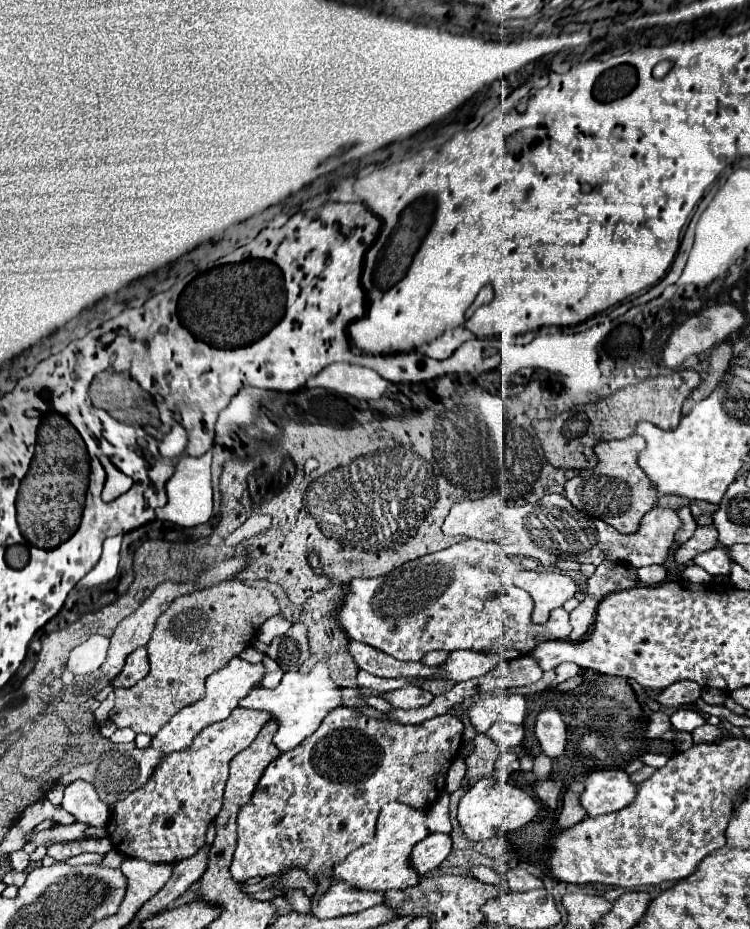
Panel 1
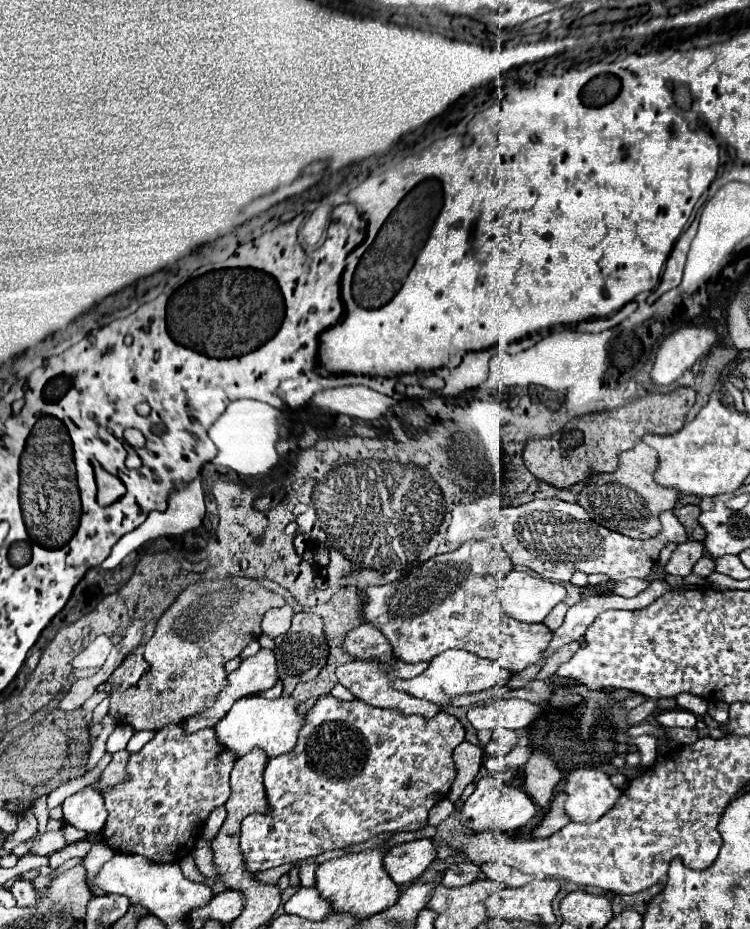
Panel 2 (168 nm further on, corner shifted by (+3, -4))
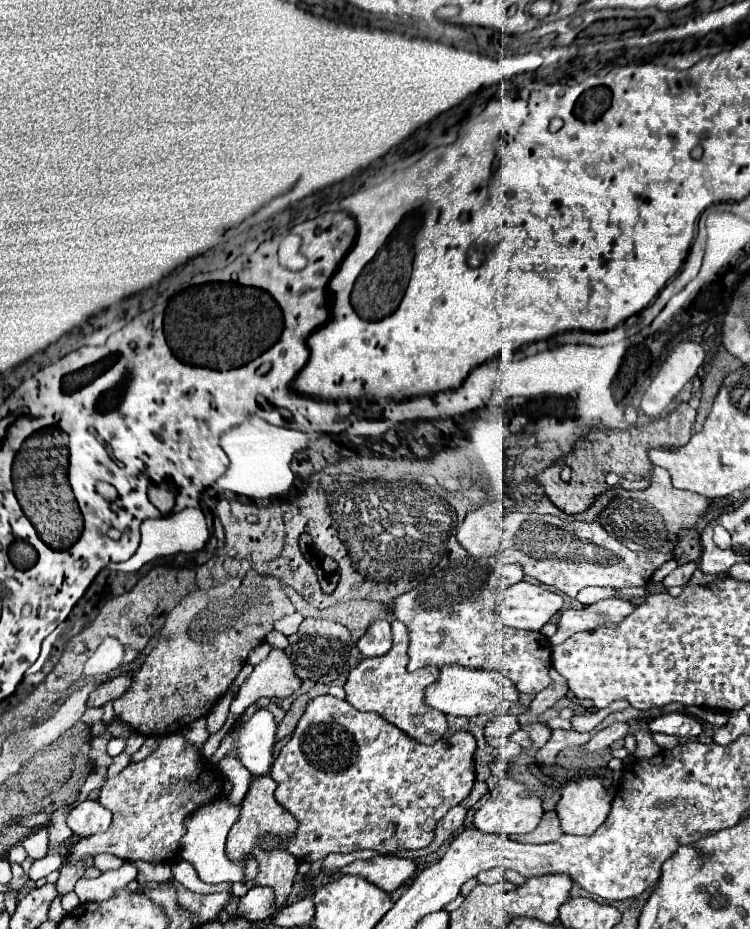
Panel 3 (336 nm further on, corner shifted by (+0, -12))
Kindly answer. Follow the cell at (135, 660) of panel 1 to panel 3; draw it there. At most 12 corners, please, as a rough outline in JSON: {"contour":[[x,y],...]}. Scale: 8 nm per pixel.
{"contour":[[119,675],[93,691],[93,707],[121,697],[131,675]]}

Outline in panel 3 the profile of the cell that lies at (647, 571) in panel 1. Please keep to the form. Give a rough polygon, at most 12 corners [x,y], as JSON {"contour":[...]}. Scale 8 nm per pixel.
{"contour":[[603,599],[567,609],[549,639],[559,645],[575,633],[619,625],[633,611],[625,599]]}

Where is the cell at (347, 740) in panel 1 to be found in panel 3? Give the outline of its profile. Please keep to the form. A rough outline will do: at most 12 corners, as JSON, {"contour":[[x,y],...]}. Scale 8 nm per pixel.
{"contour":[[331,695],[271,767],[287,851],[423,849],[475,739],[425,747]]}

